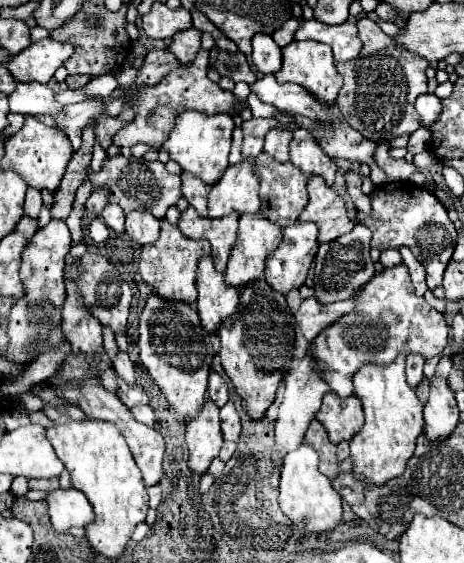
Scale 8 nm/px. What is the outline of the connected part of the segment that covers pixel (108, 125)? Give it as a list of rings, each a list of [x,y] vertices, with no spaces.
[[[126,108],[126,112],[122,116],[118,116],[118,118],[104,118],[104,116],[100,116],[100,120],[96,122],[96,128],[94,128],[96,142],[102,148],[108,148],[112,144],[114,132],[118,132],[118,128],[122,128],[122,124],[126,124],[126,120],[132,120],[132,116],[134,114],[130,112],[130,108]]]

